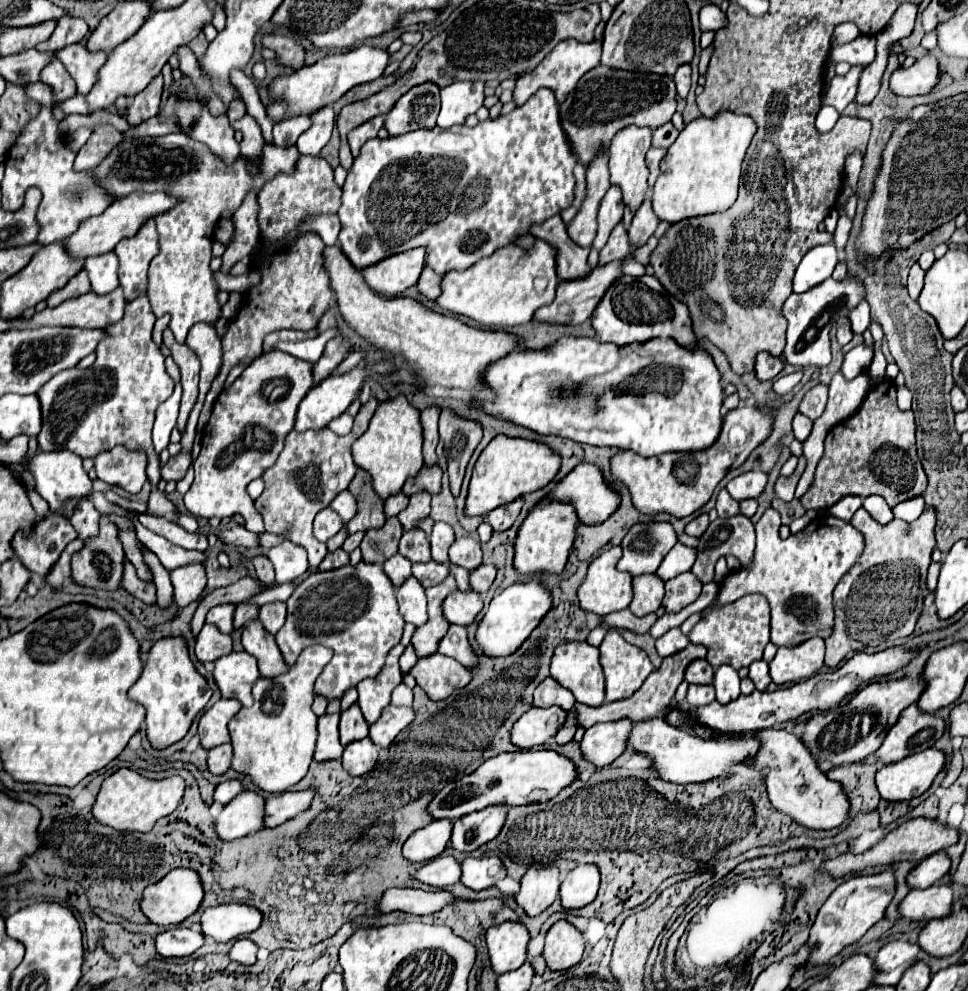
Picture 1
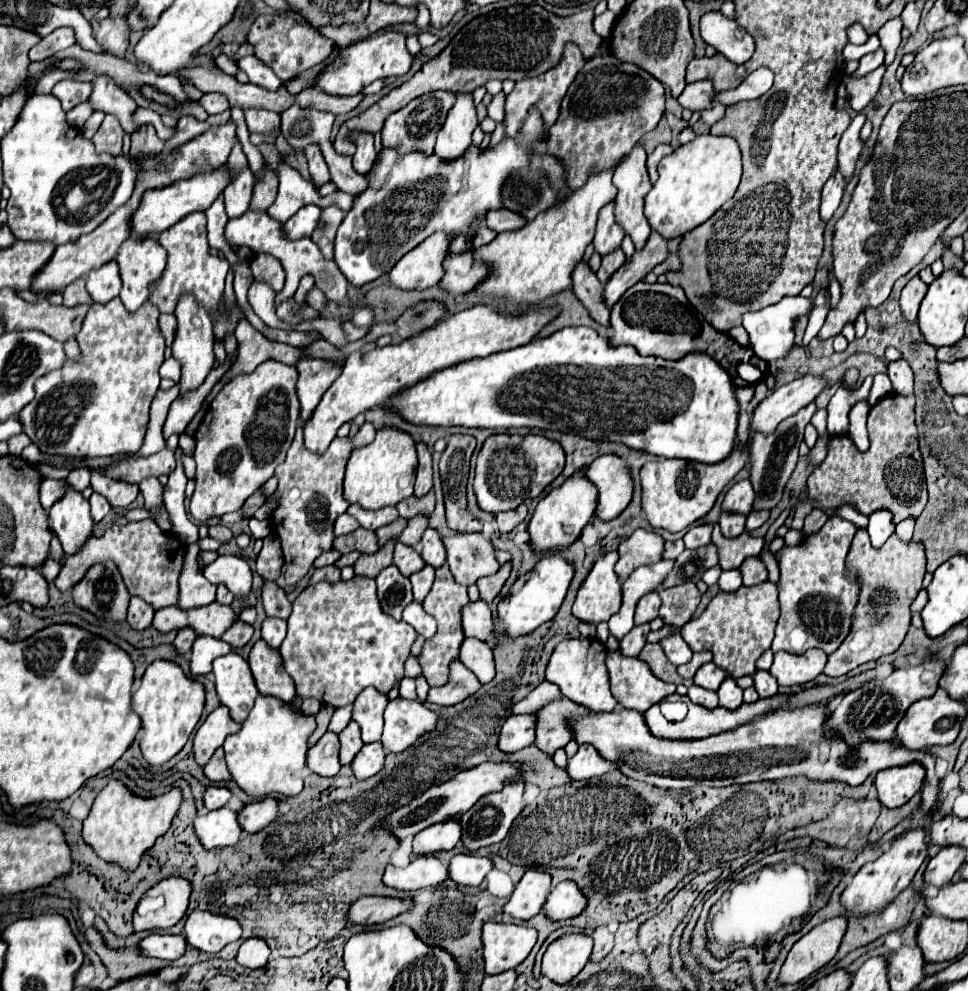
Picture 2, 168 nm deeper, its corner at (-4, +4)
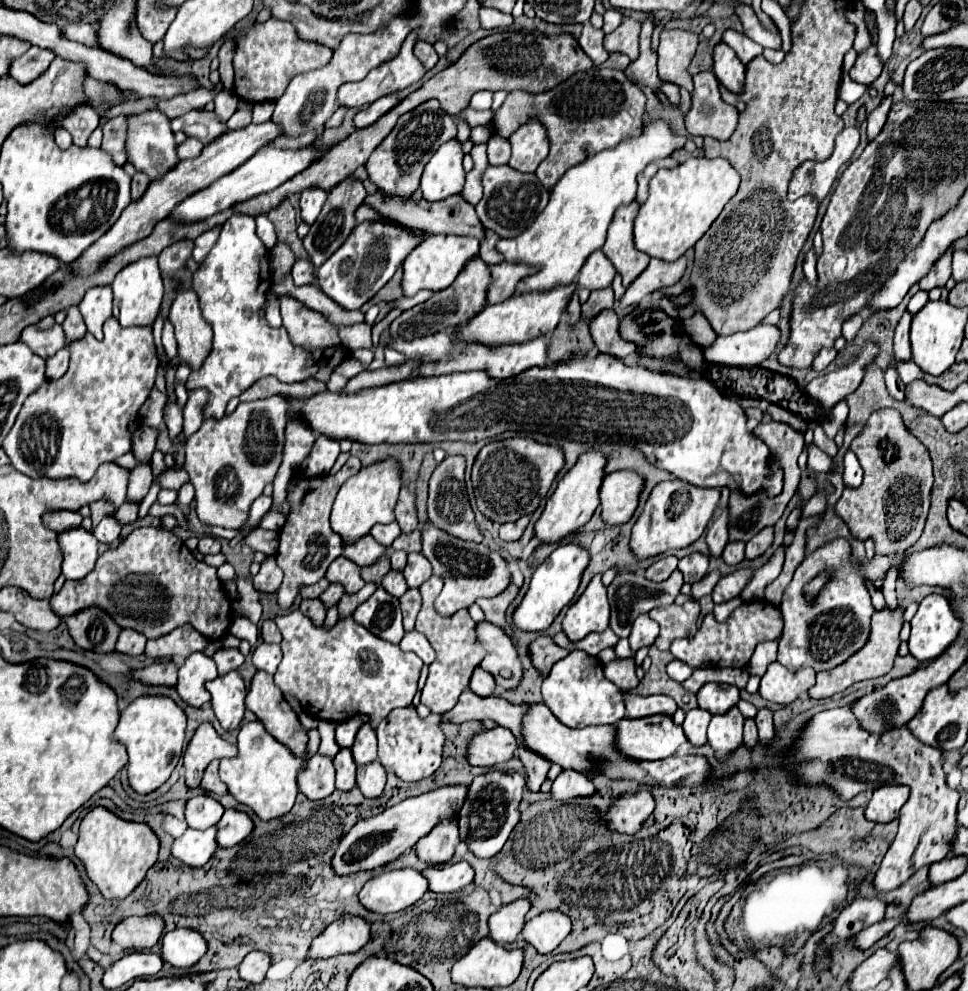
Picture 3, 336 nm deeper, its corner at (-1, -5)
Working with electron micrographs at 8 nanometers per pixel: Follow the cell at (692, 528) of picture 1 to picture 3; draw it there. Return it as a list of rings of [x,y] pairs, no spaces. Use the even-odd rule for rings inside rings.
[[[692,554],[692,556],[686,556],[686,558],[682,558],[680,560],[680,564],[678,564],[678,570],[682,572],[682,576],[684,576],[684,582],[688,582],[688,584],[694,584],[694,582],[698,582],[698,580],[702,580],[702,576],[706,574],[706,570],[708,570],[708,556],[706,554]]]

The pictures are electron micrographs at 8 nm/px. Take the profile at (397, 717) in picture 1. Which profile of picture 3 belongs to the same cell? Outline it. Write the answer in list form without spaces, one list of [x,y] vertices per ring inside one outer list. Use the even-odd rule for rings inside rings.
[[[396,708],[376,728],[378,736],[378,762],[392,770],[404,782],[416,782],[432,776],[442,764],[444,732],[438,724],[428,724],[416,714],[414,708]]]

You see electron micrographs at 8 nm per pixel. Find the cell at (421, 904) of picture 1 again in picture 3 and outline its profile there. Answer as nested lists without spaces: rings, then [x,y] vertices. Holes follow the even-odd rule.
[[[342,916],[312,940],[306,958],[314,960],[314,958],[334,958],[338,954],[352,954],[358,952],[368,940],[370,940],[368,922],[364,922],[358,916]]]

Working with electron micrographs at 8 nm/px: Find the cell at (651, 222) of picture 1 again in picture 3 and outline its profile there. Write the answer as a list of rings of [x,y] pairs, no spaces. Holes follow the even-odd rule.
[[[682,256],[676,262],[662,262],[658,258],[652,258],[648,268],[626,288],[626,292],[624,292],[622,300],[620,300],[620,308],[630,310],[644,296],[648,296],[648,294],[652,294],[652,292],[656,292],[660,288],[676,284],[684,274],[686,264],[688,264],[686,256]]]

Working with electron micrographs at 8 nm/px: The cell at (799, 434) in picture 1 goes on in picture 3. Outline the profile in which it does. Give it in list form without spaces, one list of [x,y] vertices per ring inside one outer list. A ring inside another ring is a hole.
[[[814,444],[808,446],[808,466],[810,466],[814,472],[824,472],[824,474],[834,472],[834,468],[836,468],[834,458],[830,458],[826,452],[822,452],[822,450],[816,448]]]

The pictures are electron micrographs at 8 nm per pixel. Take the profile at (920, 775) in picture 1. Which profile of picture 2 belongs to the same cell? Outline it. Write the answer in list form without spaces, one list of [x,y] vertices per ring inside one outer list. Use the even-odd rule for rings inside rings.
[[[909,763],[905,767],[891,767],[889,771],[879,771],[875,777],[879,801],[885,807],[901,807],[921,789],[923,779],[925,767],[921,767],[921,763]]]

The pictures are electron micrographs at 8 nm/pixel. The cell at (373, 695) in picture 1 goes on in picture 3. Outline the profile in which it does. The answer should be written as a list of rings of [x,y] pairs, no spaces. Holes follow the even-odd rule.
[[[364,724],[358,730],[352,746],[352,756],[358,766],[364,766],[376,760],[376,732],[368,724]]]

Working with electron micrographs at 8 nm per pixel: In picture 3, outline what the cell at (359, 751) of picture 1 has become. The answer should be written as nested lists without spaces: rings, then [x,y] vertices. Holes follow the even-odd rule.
[[[372,762],[358,768],[356,780],[358,780],[360,792],[366,798],[378,798],[386,786],[386,770],[378,762]]]

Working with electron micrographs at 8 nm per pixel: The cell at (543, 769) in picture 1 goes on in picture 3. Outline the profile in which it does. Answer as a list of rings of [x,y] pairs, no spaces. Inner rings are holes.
[[[444,786],[444,788],[438,788],[438,790],[408,798],[400,804],[394,804],[378,816],[358,820],[354,824],[354,828],[340,840],[338,850],[332,856],[334,872],[348,876],[348,874],[356,874],[356,872],[362,872],[362,870],[374,870],[378,866],[394,862],[400,854],[414,848],[414,844],[422,836],[426,836],[438,820],[442,820],[442,818],[452,820],[456,816],[456,812],[462,808],[464,798],[466,798],[464,786],[462,788]]]

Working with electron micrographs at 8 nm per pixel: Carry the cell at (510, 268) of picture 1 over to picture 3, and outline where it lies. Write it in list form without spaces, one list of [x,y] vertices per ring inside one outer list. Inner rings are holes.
[[[652,120],[642,126],[640,136],[626,138],[616,148],[598,152],[594,158],[572,166],[552,188],[550,200],[534,224],[516,238],[498,240],[496,248],[506,262],[528,262],[540,266],[540,272],[524,278],[516,292],[542,292],[560,284],[570,284],[578,276],[586,258],[602,248],[616,208],[634,200],[638,172],[642,172],[648,162],[666,158],[680,150],[686,141],[687,137],[674,134],[666,120]]]

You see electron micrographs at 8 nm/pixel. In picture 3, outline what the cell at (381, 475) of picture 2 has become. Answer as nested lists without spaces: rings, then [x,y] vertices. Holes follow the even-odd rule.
[[[392,458],[362,468],[356,476],[346,480],[336,496],[330,516],[332,530],[342,538],[342,546],[354,544],[362,536],[366,536],[374,524],[394,522],[394,506],[398,502],[398,492],[400,492],[400,468],[398,462]]]

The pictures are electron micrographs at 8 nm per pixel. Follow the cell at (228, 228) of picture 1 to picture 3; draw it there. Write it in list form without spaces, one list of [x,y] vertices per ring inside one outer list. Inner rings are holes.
[[[354,324],[354,326],[346,326],[346,328],[338,328],[338,336],[342,340],[342,346],[346,346],[350,350],[374,348],[370,330],[372,328],[368,324]]]

